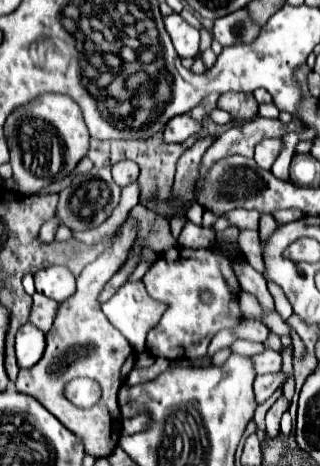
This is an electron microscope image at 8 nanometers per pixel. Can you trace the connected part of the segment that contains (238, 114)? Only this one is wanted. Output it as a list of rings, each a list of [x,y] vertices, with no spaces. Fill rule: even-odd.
[[[222,94],[217,101],[217,108],[229,112],[237,122],[249,122],[257,116],[259,104],[253,94]]]

